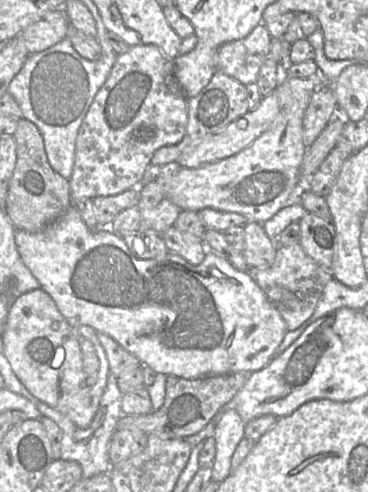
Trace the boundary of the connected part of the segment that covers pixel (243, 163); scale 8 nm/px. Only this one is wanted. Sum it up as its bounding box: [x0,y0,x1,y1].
[144,19,331,221]

